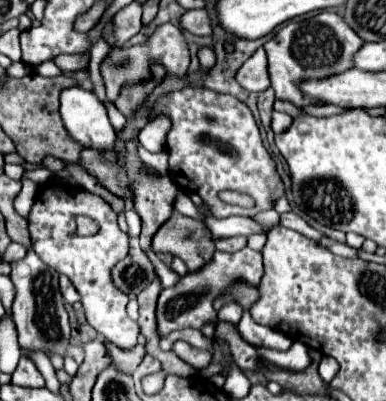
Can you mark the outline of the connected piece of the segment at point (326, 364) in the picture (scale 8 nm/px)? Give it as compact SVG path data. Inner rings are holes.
M324 355L320 361L320 367L318 367L318 373L324 379L324 383L330 383L334 379L334 375L338 373L338 363L332 357Z

